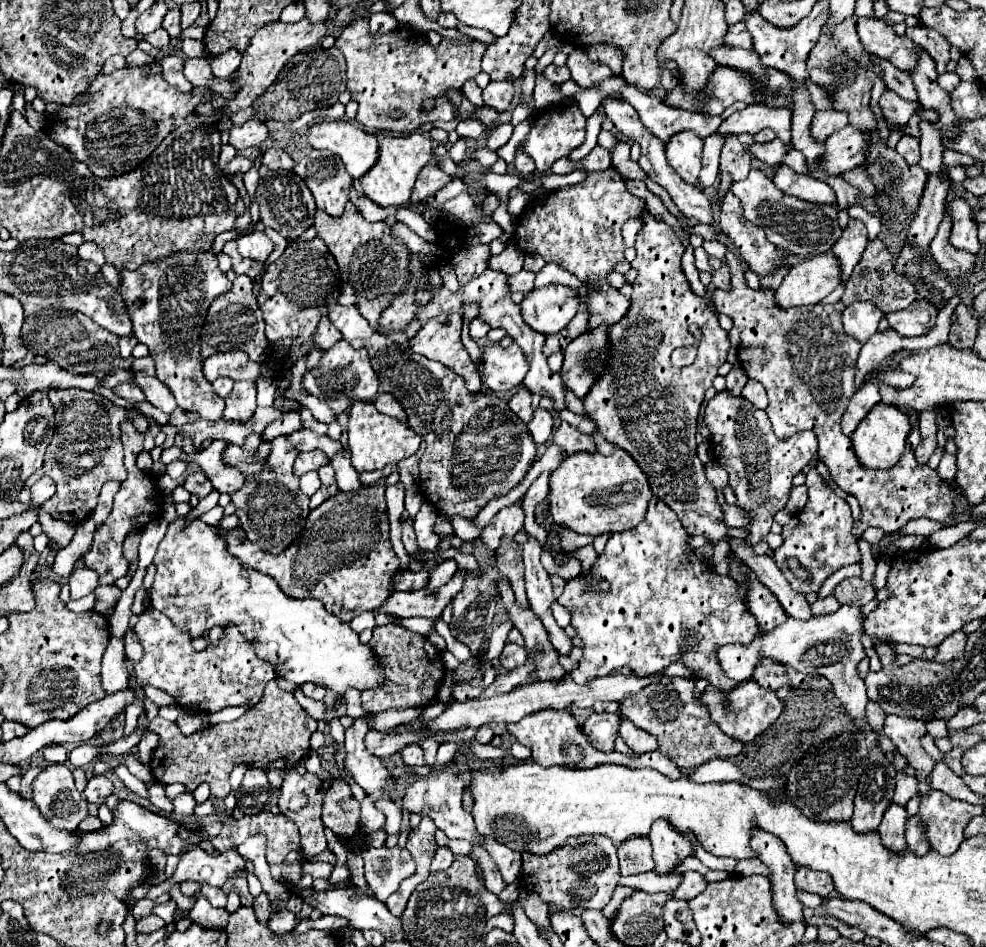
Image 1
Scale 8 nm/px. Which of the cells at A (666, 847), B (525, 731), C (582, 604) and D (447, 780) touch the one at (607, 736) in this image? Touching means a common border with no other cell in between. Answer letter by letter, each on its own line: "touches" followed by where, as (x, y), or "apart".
A: apart
B: touches (591, 743)
C: apart
D: apart

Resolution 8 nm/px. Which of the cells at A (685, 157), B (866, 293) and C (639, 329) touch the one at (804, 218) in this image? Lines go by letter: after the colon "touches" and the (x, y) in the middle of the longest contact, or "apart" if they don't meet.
A: apart
B: apart
C: apart

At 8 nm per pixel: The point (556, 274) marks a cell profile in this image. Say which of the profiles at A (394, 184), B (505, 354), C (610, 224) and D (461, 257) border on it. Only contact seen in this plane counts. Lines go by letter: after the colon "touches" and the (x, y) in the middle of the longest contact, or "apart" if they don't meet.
A: apart
B: apart
C: touches (572, 273)
D: apart

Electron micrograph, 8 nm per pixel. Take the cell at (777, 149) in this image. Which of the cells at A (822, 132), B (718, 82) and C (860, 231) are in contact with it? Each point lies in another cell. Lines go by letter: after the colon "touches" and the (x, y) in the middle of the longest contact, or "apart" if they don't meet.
A: apart
B: apart
C: apart

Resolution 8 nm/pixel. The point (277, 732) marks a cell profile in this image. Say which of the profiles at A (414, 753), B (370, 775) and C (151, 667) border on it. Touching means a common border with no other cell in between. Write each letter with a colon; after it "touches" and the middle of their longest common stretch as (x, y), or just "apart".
A: apart
B: apart
C: touches (262, 694)

